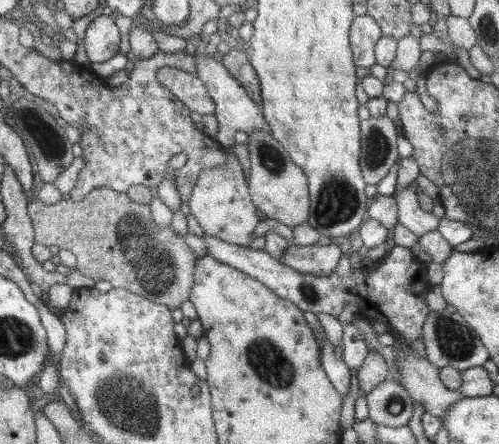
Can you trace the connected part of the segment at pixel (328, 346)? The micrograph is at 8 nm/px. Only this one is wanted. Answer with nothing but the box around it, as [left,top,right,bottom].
[304,311,355,397]

